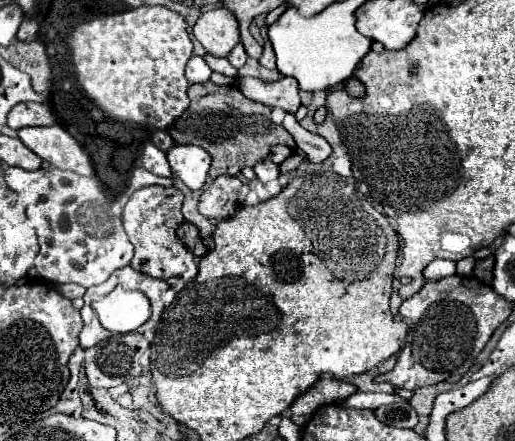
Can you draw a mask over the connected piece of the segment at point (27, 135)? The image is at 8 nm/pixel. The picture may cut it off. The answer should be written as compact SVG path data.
M58 124L46 128L22 128L20 140L54 168L70 170L80 176L94 176L92 162L82 146Z

